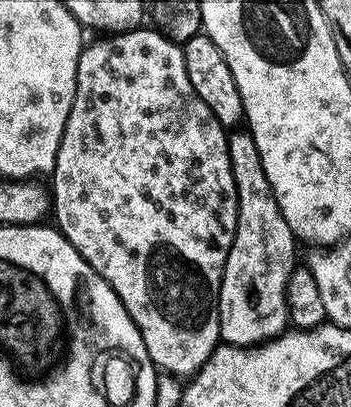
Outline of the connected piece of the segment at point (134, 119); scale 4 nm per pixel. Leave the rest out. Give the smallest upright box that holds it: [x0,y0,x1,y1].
[49,27,237,379]

